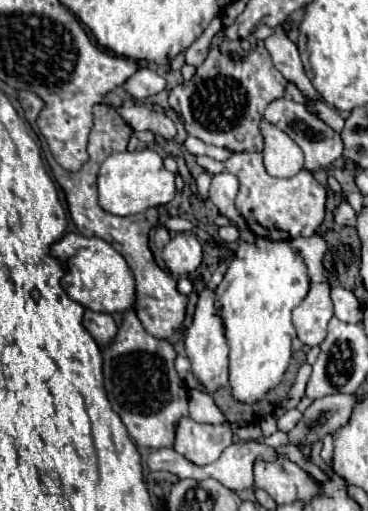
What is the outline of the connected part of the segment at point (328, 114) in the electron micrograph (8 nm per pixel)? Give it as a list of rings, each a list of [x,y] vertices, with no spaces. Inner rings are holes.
[[[313,100],[313,102],[311,102],[311,112],[317,112],[317,116],[319,116],[327,126],[331,126],[335,132],[341,132],[341,130],[343,130],[343,118],[337,114],[335,108],[327,106],[323,100]]]

